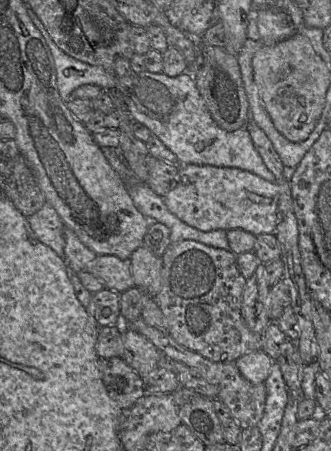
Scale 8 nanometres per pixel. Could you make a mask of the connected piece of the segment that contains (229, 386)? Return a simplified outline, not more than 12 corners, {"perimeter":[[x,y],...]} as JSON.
{"perimeter":[[142,318],[129,327],[169,359],[196,369],[243,429],[255,427],[266,387],[235,361],[215,362]]}

